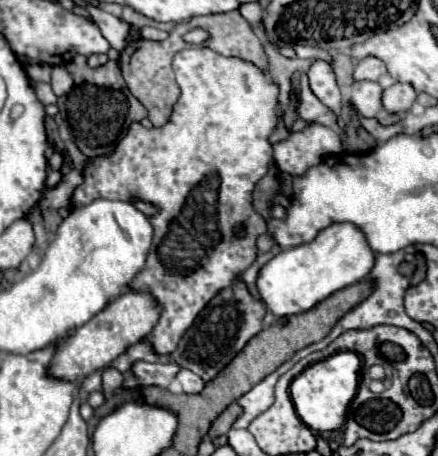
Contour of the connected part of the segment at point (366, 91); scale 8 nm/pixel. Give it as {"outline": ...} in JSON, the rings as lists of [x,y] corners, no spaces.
{"outline":[[[360,80],[360,82],[352,82],[350,84],[350,100],[352,104],[356,106],[356,110],[370,118],[370,116],[376,116],[380,110],[382,110],[382,102],[380,102],[380,96],[382,96],[382,88],[378,82],[370,82],[370,80]]]}

